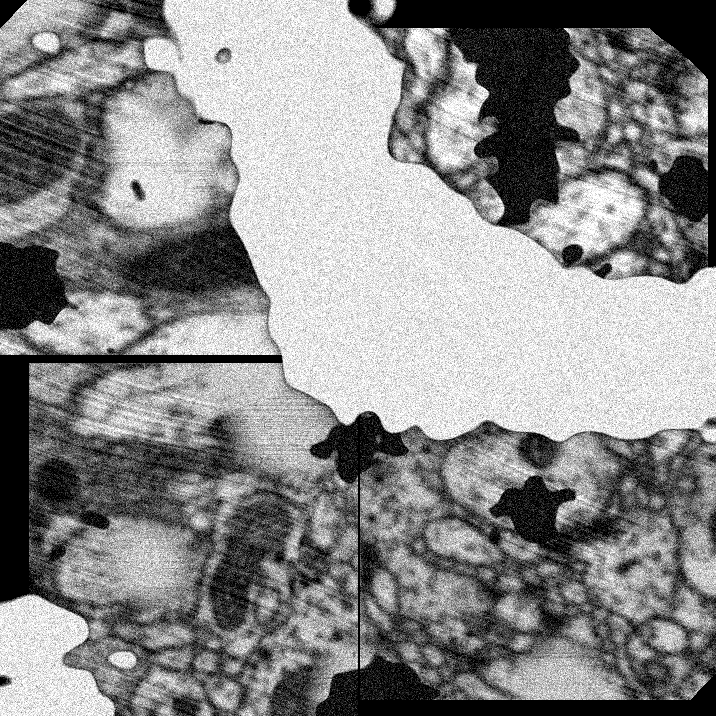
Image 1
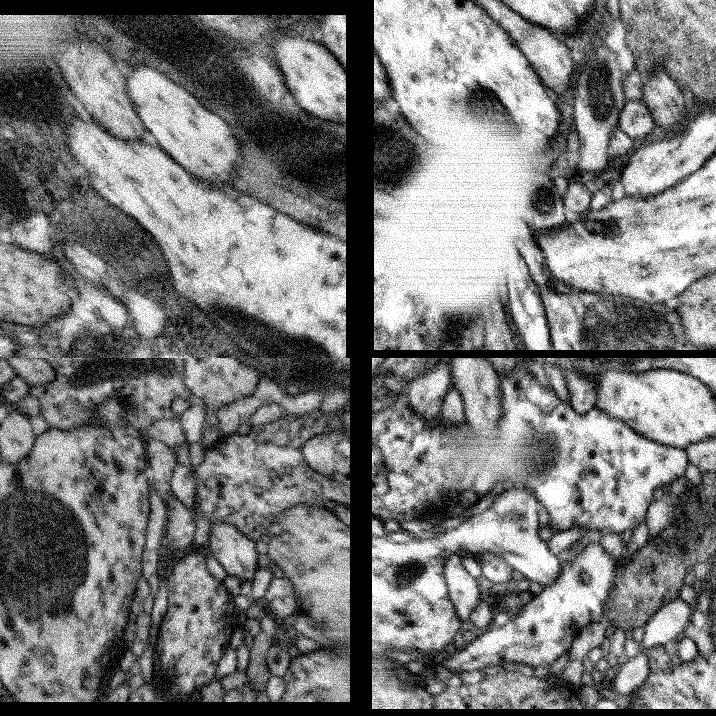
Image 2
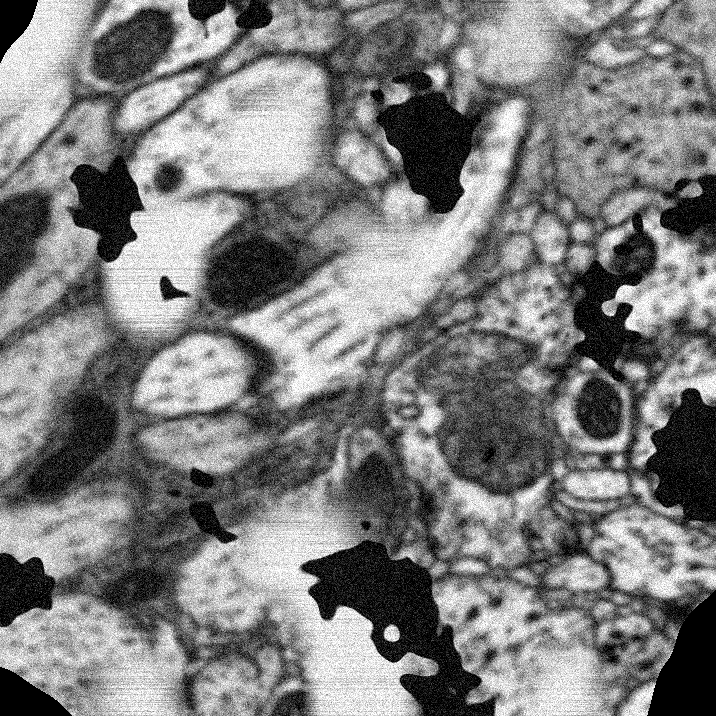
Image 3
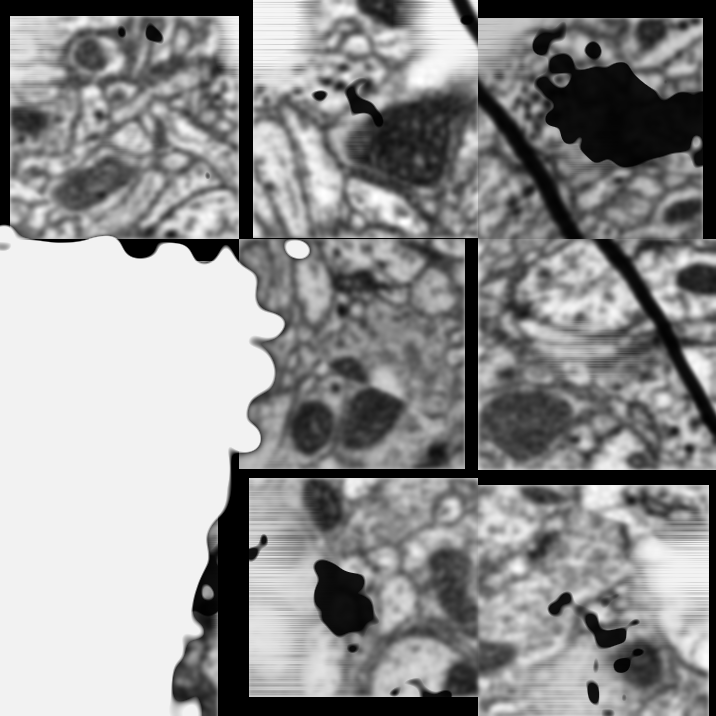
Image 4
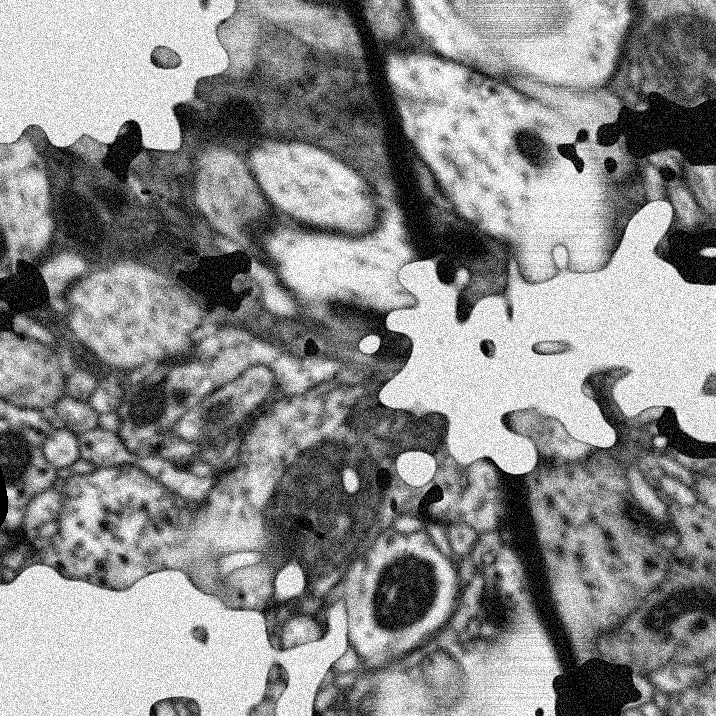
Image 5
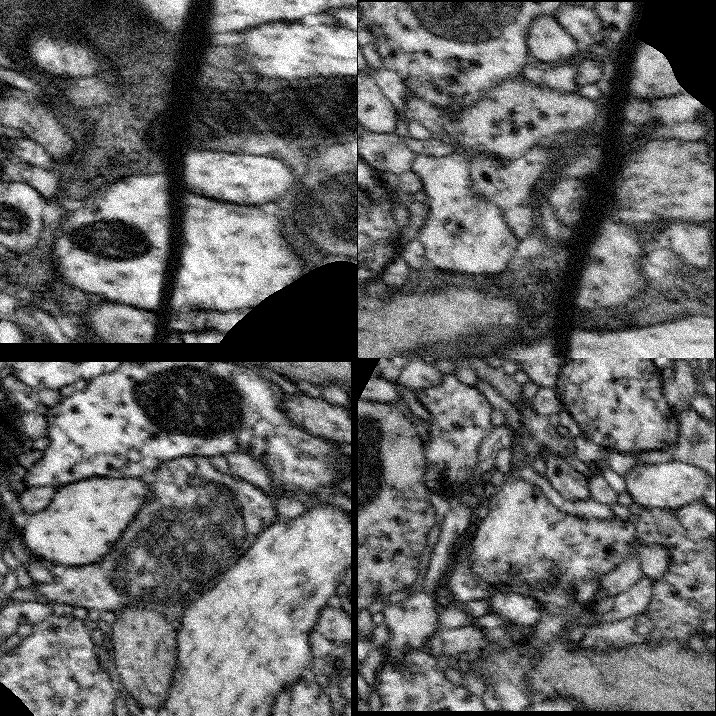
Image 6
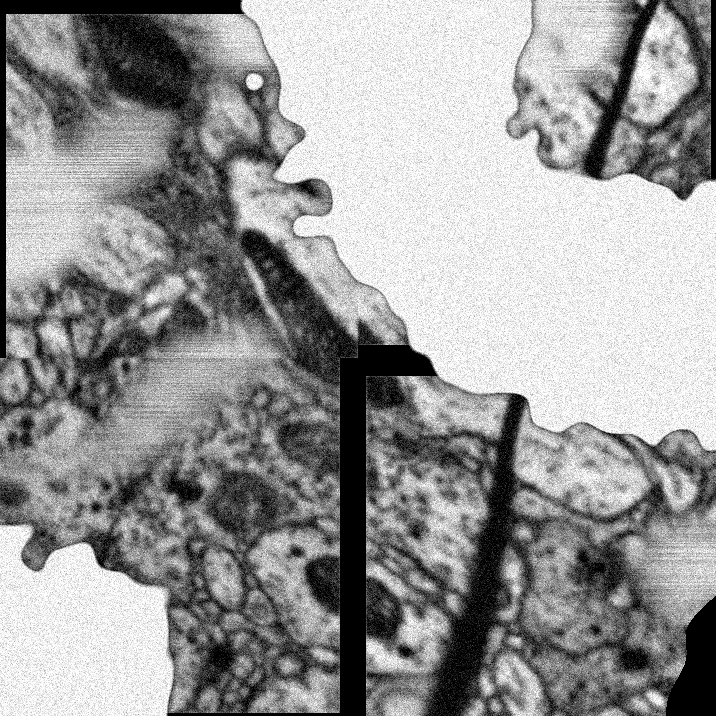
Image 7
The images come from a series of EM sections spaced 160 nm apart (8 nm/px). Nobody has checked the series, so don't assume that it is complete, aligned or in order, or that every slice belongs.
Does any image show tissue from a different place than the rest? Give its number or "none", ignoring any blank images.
4

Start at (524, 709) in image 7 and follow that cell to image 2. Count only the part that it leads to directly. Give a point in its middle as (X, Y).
(379, 587)

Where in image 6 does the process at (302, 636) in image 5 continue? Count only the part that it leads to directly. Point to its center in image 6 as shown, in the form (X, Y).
(666, 486)

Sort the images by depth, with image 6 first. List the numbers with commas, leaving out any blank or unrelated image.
6, 2, 1, 7, 5, 3

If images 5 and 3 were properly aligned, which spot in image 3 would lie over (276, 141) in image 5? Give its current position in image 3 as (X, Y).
(115, 395)

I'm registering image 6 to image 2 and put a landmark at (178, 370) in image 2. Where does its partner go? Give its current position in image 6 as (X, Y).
(496, 226)

